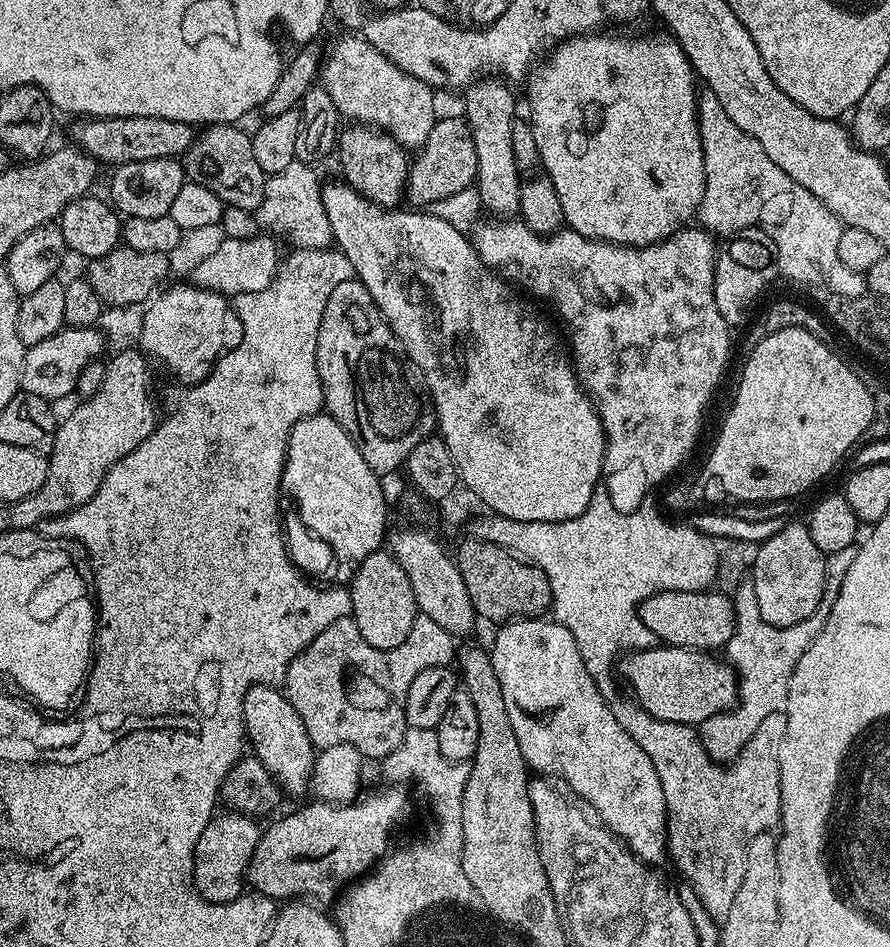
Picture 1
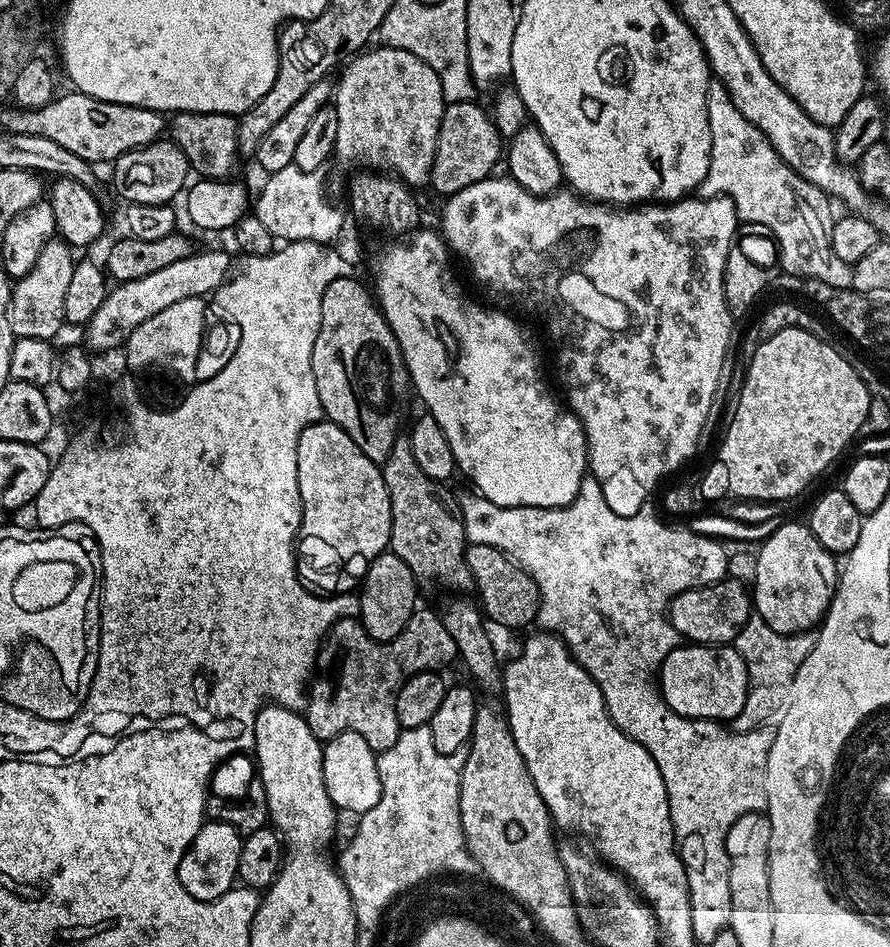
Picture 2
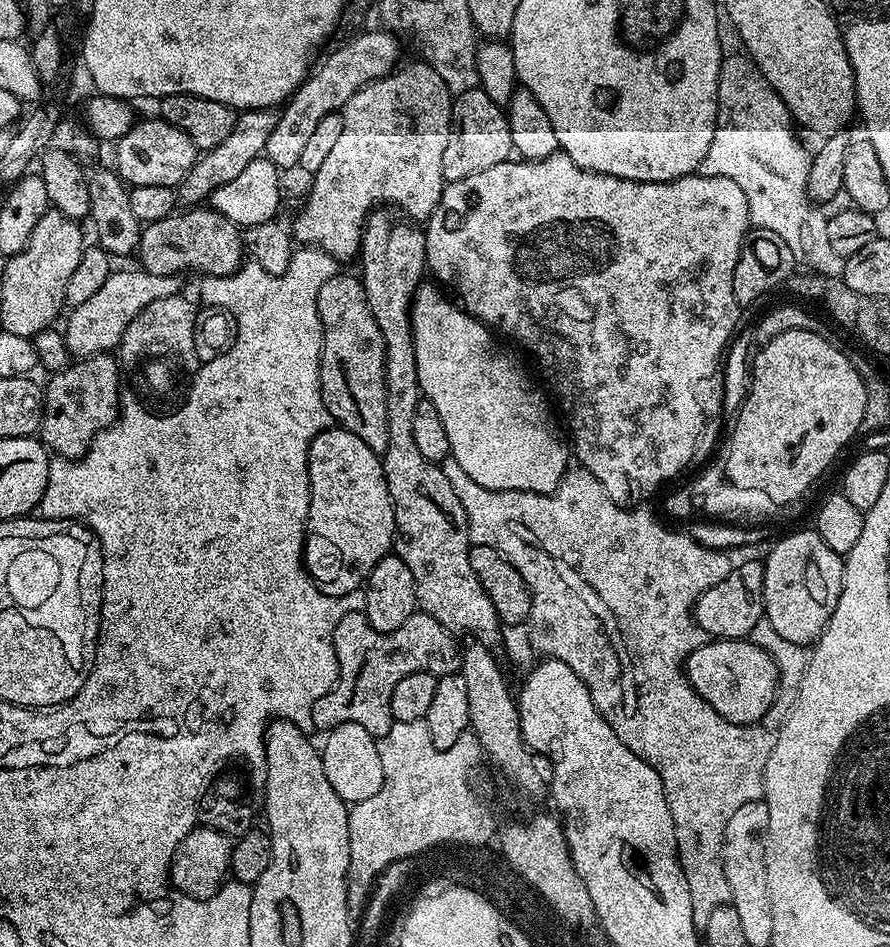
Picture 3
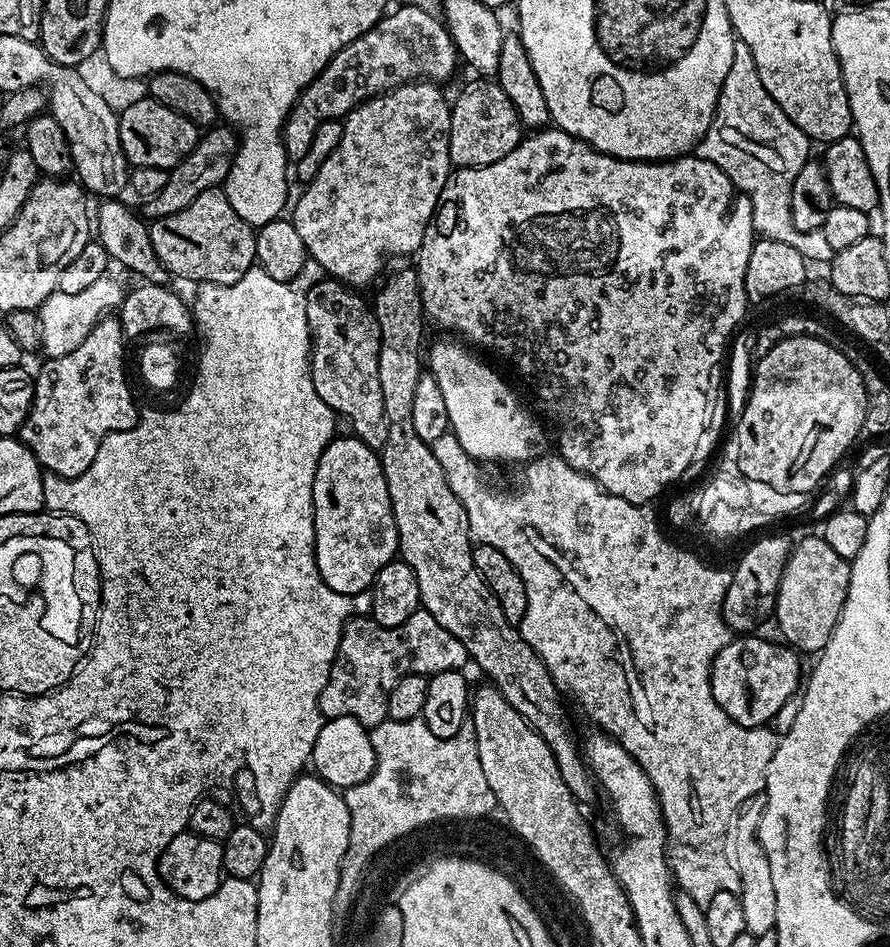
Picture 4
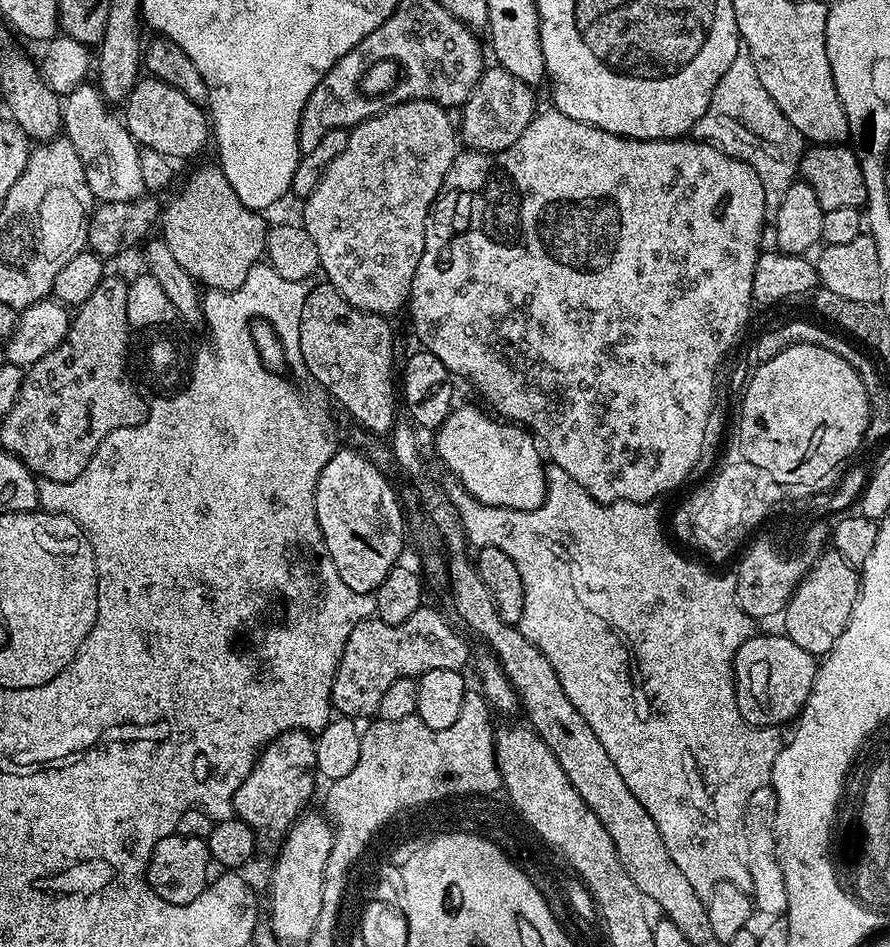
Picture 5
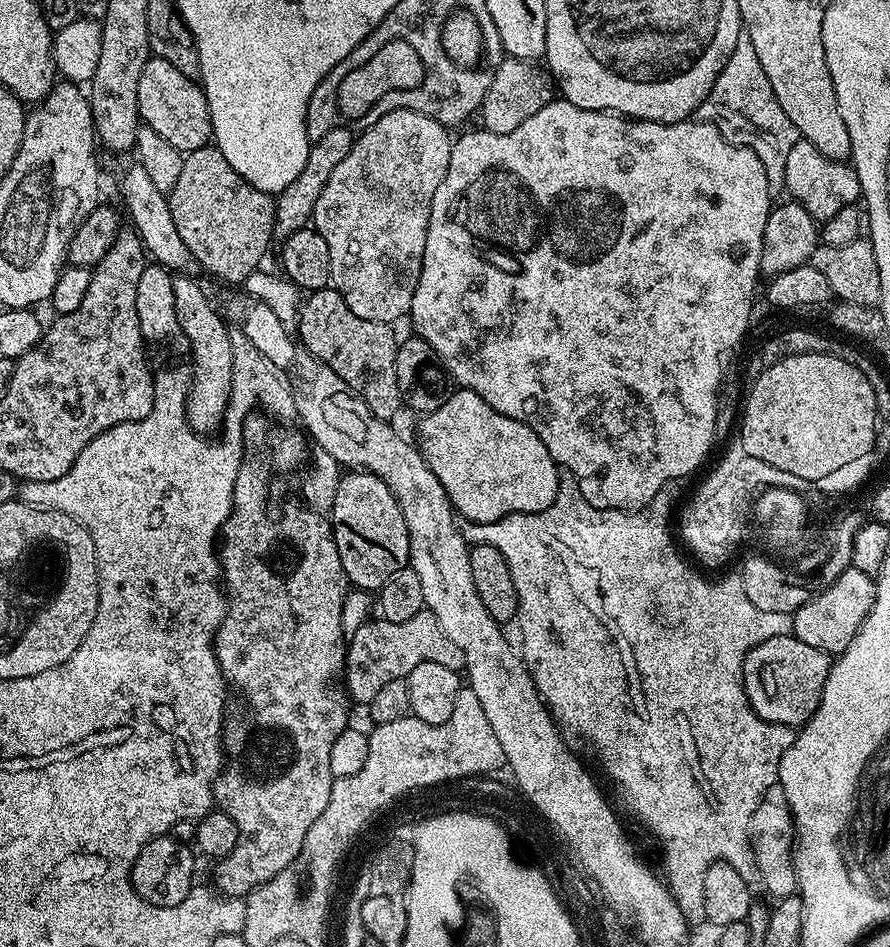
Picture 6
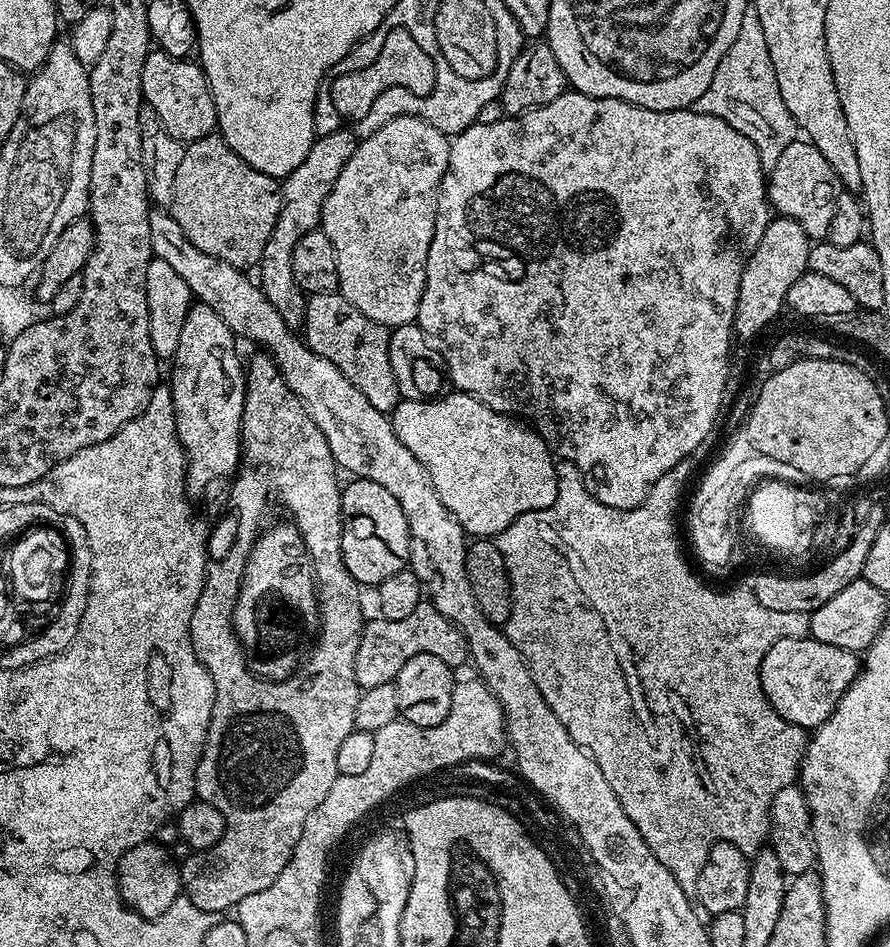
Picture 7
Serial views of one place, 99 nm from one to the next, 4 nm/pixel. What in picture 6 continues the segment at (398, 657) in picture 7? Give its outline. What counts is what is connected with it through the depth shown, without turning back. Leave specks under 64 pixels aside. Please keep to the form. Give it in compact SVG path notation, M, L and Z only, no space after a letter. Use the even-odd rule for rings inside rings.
M422 611L414 614L414 618L409 618L407 622L386 622L379 618L369 618L358 626L358 630L350 633L350 639L346 644L346 655L344 657L344 671L342 673L342 684L349 697L356 700L360 706L366 706L382 690L382 686L388 685L395 680L403 680L414 670L414 666L422 666L422 662L439 662L446 666L446 670L454 670L458 673L464 672L464 655L454 642L450 642L450 637L446 635L446 630L438 626L438 618L430 611Z

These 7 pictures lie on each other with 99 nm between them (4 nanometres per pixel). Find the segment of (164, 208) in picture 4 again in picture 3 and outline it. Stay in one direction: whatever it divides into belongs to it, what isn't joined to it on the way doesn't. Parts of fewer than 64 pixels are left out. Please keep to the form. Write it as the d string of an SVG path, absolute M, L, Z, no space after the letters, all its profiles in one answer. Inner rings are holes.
M257 108L244 110L237 115L230 134L218 146L209 152L200 152L196 157L196 165L186 174L186 178L178 186L178 200L184 206L200 206L205 203L222 186L241 179L244 172L256 159L264 156L264 147L270 138L270 133L278 126L276 108Z

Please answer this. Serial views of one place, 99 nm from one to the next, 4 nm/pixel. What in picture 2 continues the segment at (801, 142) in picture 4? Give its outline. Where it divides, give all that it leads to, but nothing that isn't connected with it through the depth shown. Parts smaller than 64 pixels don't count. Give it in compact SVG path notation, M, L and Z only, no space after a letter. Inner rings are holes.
M709 79L706 106L712 145L710 146L710 170L700 183L699 195L704 198L729 196L736 207L737 217L745 225L757 224L767 228L776 240L778 264L785 273L820 280L829 286L851 287L851 265L845 264L842 258L838 258L838 254L834 254L833 226L836 216L832 214L831 206L833 205L829 197L810 182L806 182L806 178L802 178L789 164L786 164L776 153L772 143L762 134L762 130L758 130L758 126L754 126L749 120L742 118L742 114L738 114L738 106L734 106L726 86L722 86L720 80Z

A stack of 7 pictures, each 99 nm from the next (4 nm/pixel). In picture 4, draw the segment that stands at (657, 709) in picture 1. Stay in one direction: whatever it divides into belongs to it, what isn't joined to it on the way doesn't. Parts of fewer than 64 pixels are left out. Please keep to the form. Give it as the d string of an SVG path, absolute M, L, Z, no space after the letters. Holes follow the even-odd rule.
M740 634L714 658L710 674L714 702L718 702L734 722L747 728L763 728L787 706L792 695L797 695L796 687L802 684L801 657L795 648L780 644L763 640L760 634Z

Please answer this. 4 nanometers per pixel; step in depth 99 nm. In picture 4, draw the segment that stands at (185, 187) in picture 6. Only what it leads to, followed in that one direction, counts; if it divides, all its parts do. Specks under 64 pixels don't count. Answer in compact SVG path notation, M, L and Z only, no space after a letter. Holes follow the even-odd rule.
M220 188L198 194L178 214L151 221L148 233L154 252L169 274L196 284L233 284L256 264L256 228L234 214L234 206L230 206L228 195Z

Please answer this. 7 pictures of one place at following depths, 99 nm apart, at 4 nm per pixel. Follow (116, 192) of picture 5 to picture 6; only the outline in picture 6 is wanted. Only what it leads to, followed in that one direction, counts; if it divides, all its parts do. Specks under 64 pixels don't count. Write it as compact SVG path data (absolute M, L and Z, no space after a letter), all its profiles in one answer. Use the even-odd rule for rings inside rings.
M138 162L124 172L120 180L120 192L124 195L124 204L128 207L128 216L132 219L131 227L144 245L144 251L155 263L161 264L172 274L188 274L193 271L194 261L190 250L186 250L186 242L178 234L178 228L174 226L174 218L170 214L170 206L165 192L158 190L146 170Z

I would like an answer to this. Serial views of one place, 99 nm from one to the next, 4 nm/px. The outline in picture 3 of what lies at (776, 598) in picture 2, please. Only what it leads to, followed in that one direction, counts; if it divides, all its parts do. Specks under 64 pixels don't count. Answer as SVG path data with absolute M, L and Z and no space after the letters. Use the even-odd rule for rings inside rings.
M808 530L808 532L792 532L789 536L782 537L769 550L768 557L763 557L762 563L764 565L764 619L770 622L770 626L774 626L774 630L778 634L782 634L782 638L786 638L786 642L794 642L805 646L815 645L834 614L834 606L838 606L838 598L842 594L842 582L844 581L844 560L837 552L830 550L830 546L826 546L826 542L822 542L822 538L816 531Z

